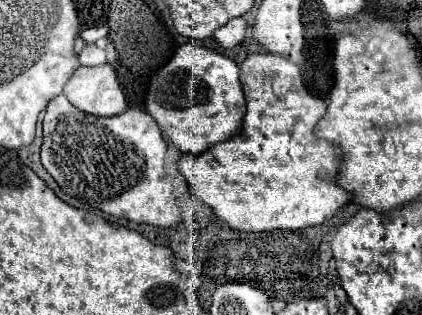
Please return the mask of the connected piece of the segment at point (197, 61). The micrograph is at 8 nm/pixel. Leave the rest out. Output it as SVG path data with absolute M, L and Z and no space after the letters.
M187 42L151 76L143 106L177 150L183 154L201 154L239 130L245 114L239 68L231 58L197 42Z

